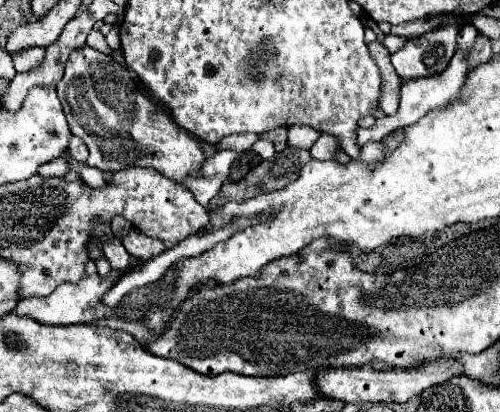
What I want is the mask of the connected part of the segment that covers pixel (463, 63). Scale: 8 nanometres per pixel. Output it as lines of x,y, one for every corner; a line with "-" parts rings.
468,49
456,51
454,57
452,57
452,61
450,61
450,65
446,67
446,71
442,75
432,75
432,77
426,77
426,79
404,81
402,83
402,97
400,97
398,113
392,115
392,117
376,119
376,125
372,129
358,129
358,145
364,145
368,141
384,139
386,135
390,135
396,129
402,129
402,127
408,127
408,125
418,123
418,119
422,119
428,111
442,109
442,107
448,107
452,101
458,101
460,95
462,95
462,87
464,87
464,83
468,79
468,73
470,73
468,55
470,55

